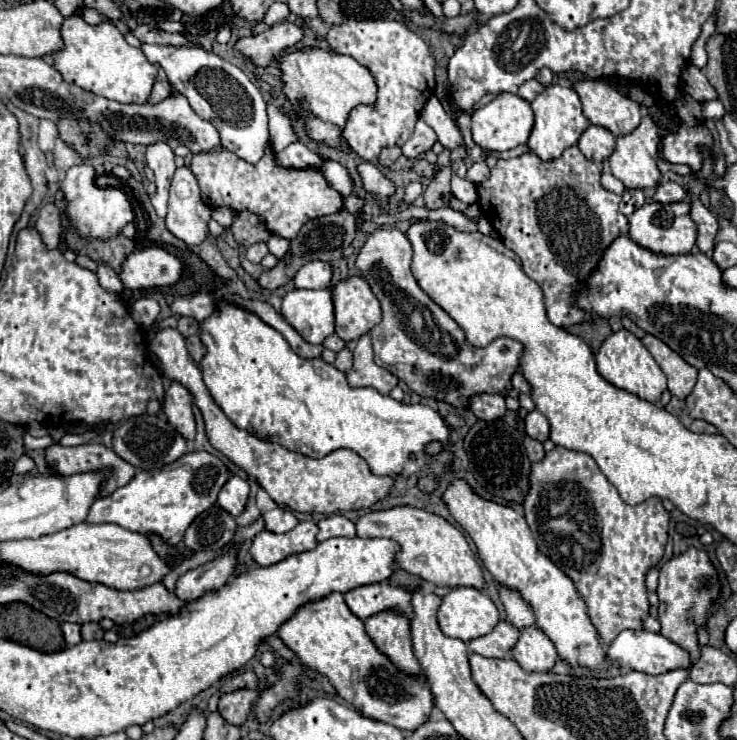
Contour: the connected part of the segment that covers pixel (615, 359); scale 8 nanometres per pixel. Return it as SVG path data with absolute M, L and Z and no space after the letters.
M621 329L611 333L599 347L597 355L597 371L615 387L625 389L649 403L659 403L663 391L667 389L667 379L665 373L661 371L661 367L657 365L657 361L651 357L651 353L647 351L647 347L641 343L641 339L637 339L631 331Z

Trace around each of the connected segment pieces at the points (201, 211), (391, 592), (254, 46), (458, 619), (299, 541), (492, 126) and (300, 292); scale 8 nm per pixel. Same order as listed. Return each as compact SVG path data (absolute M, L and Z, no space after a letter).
M189 167L177 169L171 183L169 195L169 211L165 217L167 229L181 241L189 245L197 245L207 235L207 221L211 217L211 209L201 203L201 193L197 187L197 179Z
M387 581L377 583L377 585L365 585L357 587L349 593L345 593L345 603L351 609L353 615L357 615L361 621L393 609L407 619L413 617L413 607L411 607L411 593L399 587L389 585Z
M283 21L283 23L277 23L269 29L265 29L263 33L259 33L255 37L239 39L235 47L245 57L249 57L255 65L265 67L265 65L271 65L281 51L299 43L303 39L303 35L305 33L301 27L297 27L295 23Z
M455 587L441 599L437 619L447 637L467 643L487 635L499 623L499 611L483 591L473 587Z
M301 521L297 527L283 535L275 535L269 531L261 531L251 545L251 555L257 565L269 567L275 565L291 555L305 553L317 547L317 523L315 521Z
M499 93L491 103L473 113L473 141L489 151L509 151L527 143L533 129L533 111L529 101L513 93Z
M291 289L283 297L281 315L297 333L313 345L335 333L335 307L331 289Z

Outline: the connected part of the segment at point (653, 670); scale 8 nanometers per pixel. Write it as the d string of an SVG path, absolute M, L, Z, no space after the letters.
M627 629L627 631L619 633L619 637L607 649L607 655L609 655L609 659L615 659L625 669L633 669L633 671L649 673L649 675L663 675L663 673L677 671L677 669L687 669L687 671L693 669L689 651L685 651L677 643L665 639L661 633L649 633L645 629L639 629L639 631Z

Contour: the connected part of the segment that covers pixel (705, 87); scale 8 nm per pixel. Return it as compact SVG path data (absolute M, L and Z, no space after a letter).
M687 65L683 69L683 75L681 75L681 85L683 85L683 91L687 95L691 95L695 101L711 101L711 99L717 99L717 93L715 89L711 87L711 83L707 81L705 73L701 69L697 69L695 65Z

